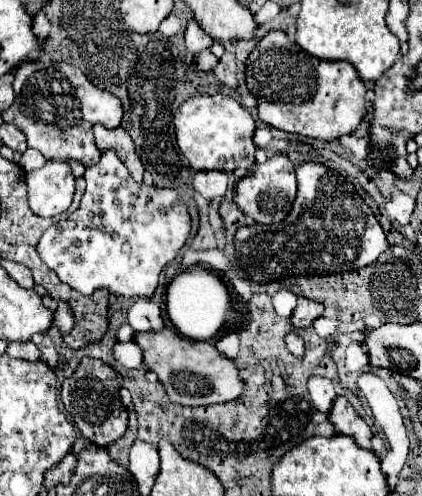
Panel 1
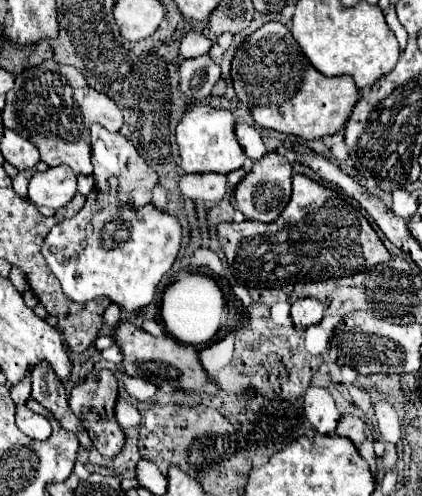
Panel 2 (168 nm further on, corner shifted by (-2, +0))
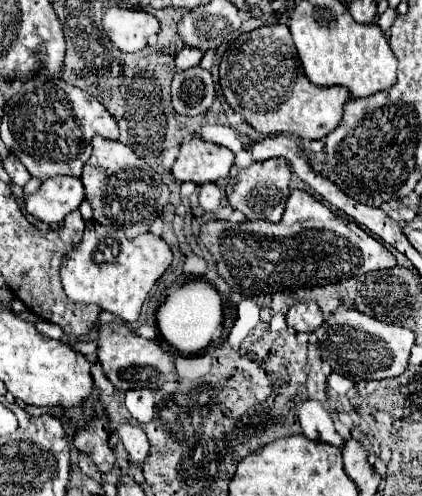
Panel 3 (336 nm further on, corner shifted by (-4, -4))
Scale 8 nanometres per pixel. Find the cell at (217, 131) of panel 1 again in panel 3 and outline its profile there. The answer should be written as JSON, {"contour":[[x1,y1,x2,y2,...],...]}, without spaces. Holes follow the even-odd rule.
{"contour":[[192,138,180,148,180,154,172,166,172,176,178,182,206,184,226,178,234,166,234,154,228,148]]}

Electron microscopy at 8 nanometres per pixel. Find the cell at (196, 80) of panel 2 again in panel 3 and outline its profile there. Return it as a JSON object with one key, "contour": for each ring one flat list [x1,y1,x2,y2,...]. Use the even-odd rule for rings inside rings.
{"contour":[[198,66,178,72,172,82,172,106,182,116,206,112,214,100,214,80,208,70]]}

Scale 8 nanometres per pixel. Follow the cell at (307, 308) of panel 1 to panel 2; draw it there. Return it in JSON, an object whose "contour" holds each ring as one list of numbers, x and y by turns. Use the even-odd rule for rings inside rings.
{"contour":[[300,298,292,304,292,322,296,328,308,328,312,324,318,324,324,316,324,306,316,298]]}

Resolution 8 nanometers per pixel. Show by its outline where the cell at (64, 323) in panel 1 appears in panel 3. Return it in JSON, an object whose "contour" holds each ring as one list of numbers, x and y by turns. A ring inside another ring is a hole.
{"contour":[[38,320,38,322,36,322,36,328,38,328,42,334,46,334,46,336,50,336,50,338,54,338,54,340,62,340,62,338,64,338,62,328,56,326,56,324,52,324,52,322]]}

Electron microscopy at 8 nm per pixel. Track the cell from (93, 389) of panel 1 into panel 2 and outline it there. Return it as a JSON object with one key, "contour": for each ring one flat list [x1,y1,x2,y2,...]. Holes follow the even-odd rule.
{"contour":[[110,370,90,372,80,384,76,384,72,388,70,398,68,398,68,404,70,404,72,412,80,418,80,422,86,428,94,448,102,456,108,456,108,458,116,456,124,446,124,432,122,432,120,424,116,422,116,414,114,414,116,398,118,398,118,380]]}

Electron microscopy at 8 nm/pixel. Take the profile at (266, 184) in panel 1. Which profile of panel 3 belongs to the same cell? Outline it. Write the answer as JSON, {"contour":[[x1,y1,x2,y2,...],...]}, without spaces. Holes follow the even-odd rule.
{"contour":[[270,158,264,162,254,162,246,168,240,168,234,186,228,190,228,202,234,210,240,210,248,220,268,220,268,222,280,222,286,200,290,196,290,166,282,158]]}

